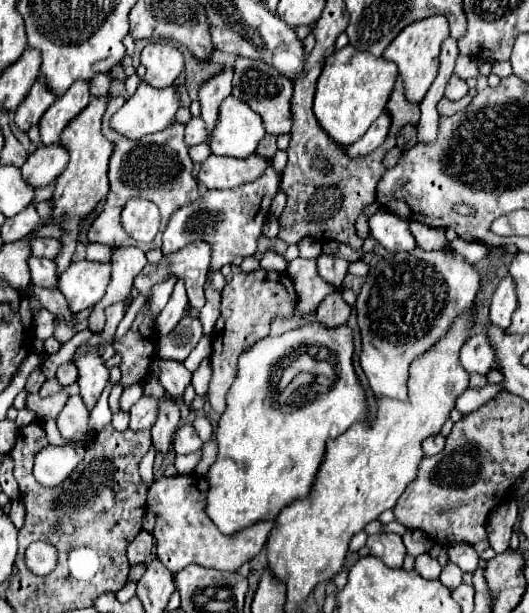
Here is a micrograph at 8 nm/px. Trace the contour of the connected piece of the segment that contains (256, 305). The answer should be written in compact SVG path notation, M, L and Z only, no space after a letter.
M264 269L252 273L238 273L222 289L222 313L212 331L212 379L208 401L212 409L220 415L226 409L226 393L236 379L236 361L244 349L252 347L270 331L272 317L292 315L296 309L296 291L290 283L290 277L284 273L268 273Z

